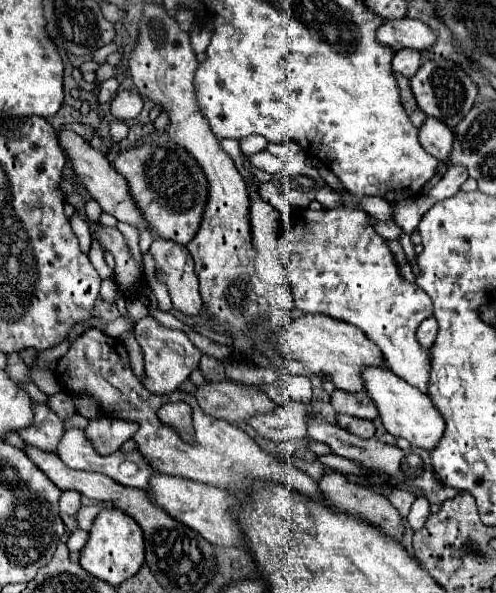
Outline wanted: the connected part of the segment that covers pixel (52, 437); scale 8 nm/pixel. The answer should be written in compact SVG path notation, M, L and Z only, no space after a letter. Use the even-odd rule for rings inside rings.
M33 402L33 414L35 420L31 426L17 430L17 434L27 442L33 444L41 450L47 452L55 452L55 442L59 442L59 438L63 436L63 422L41 402Z

